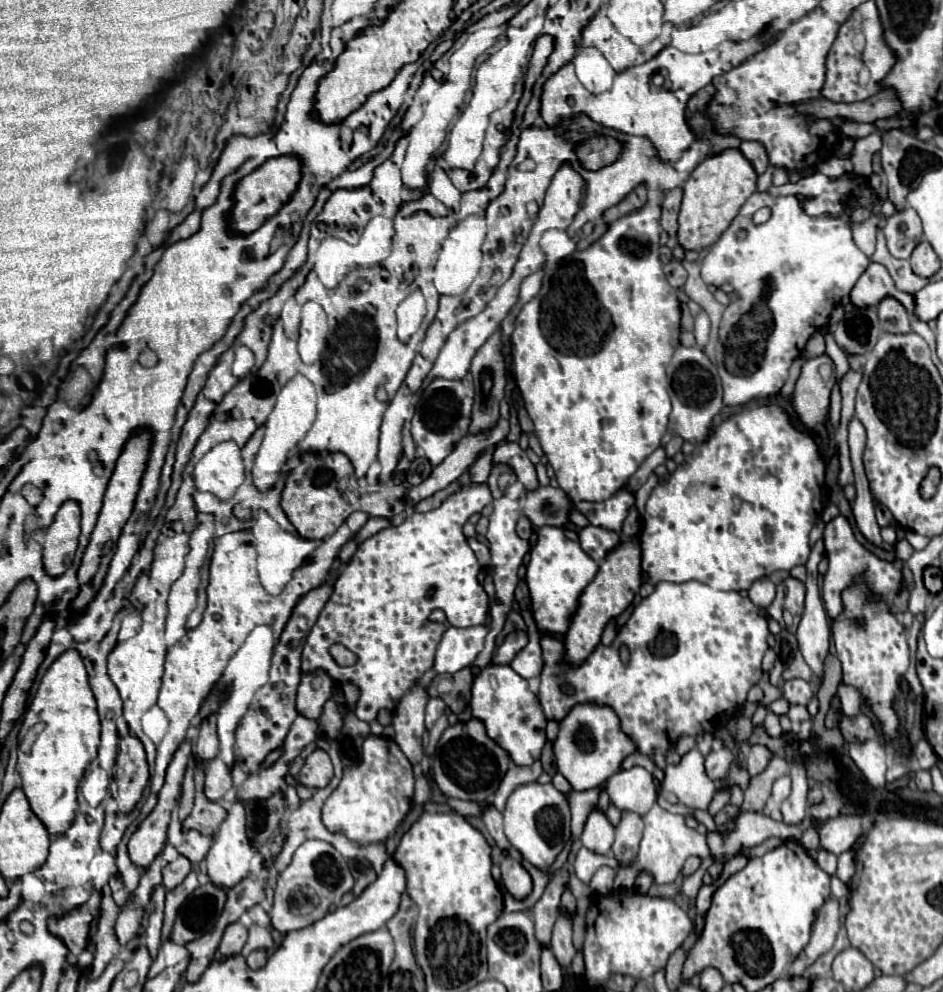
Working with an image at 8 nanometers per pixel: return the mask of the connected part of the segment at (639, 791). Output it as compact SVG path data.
M632 767L628 771L618 771L608 779L608 787L606 793L610 795L610 803L616 805L622 813L638 813L640 817L644 817L652 805L656 803L656 785L652 775L642 769L642 767Z

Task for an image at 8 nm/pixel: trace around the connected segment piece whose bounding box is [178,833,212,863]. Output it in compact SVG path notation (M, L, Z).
M186 833L184 843L178 847L178 853L184 855L184 857L190 857L192 863L200 863L198 857L204 857L204 855L206 855L206 851L204 851L204 847L202 847L202 845L204 845L204 839L208 839L208 841L212 843L210 837L204 837L204 835L200 835L200 833Z

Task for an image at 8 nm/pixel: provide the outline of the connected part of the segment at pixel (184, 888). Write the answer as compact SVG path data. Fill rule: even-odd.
M192 871L176 889L168 891L166 893L166 909L164 909L164 927L162 927L162 943L170 937L170 931L172 931L172 925L174 925L174 919L176 919L176 913L178 913L178 907L184 903L184 899L198 887L198 879L196 879L196 873Z

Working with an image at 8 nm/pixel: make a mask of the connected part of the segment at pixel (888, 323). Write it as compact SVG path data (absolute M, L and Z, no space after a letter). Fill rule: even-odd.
M892 297L884 299L878 305L878 319L888 333L910 333L910 315L908 311Z

